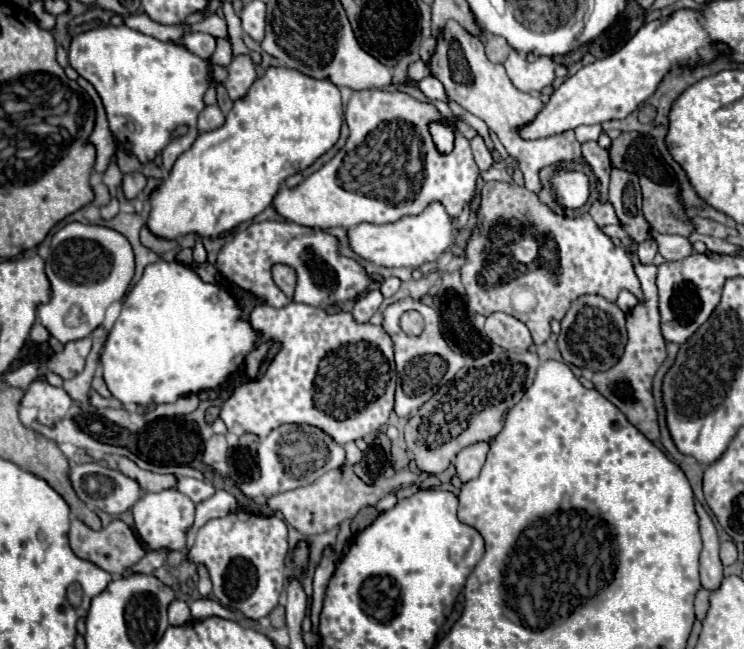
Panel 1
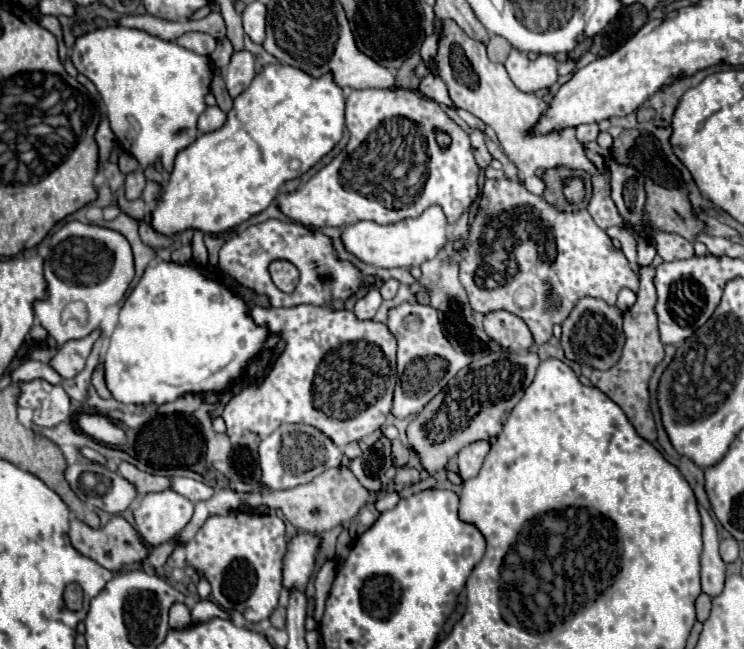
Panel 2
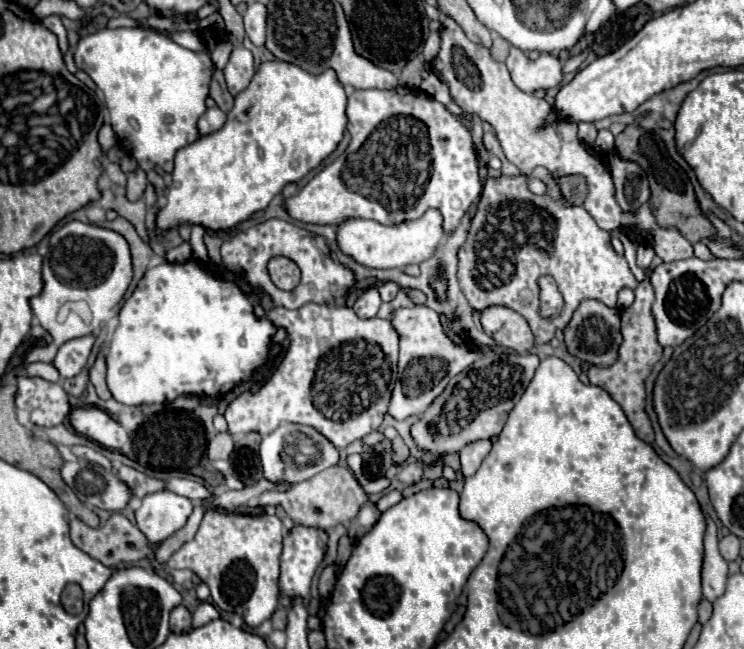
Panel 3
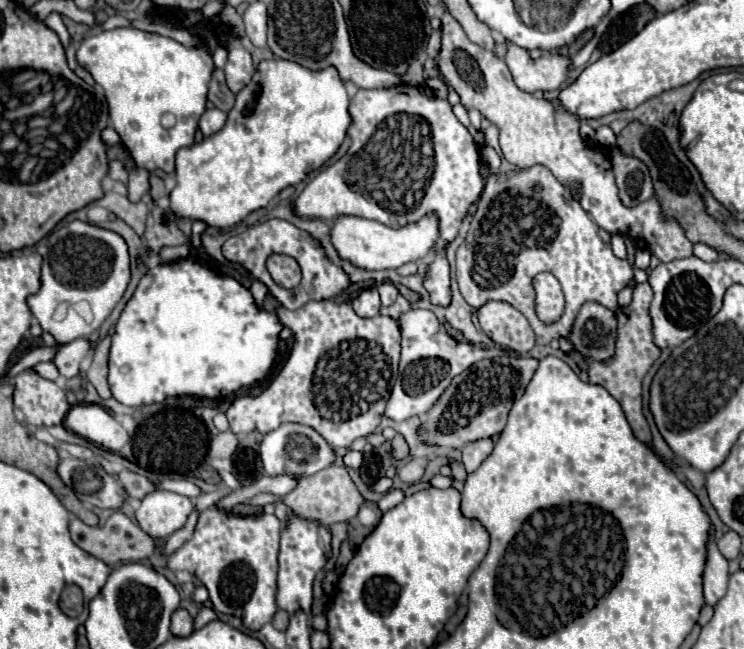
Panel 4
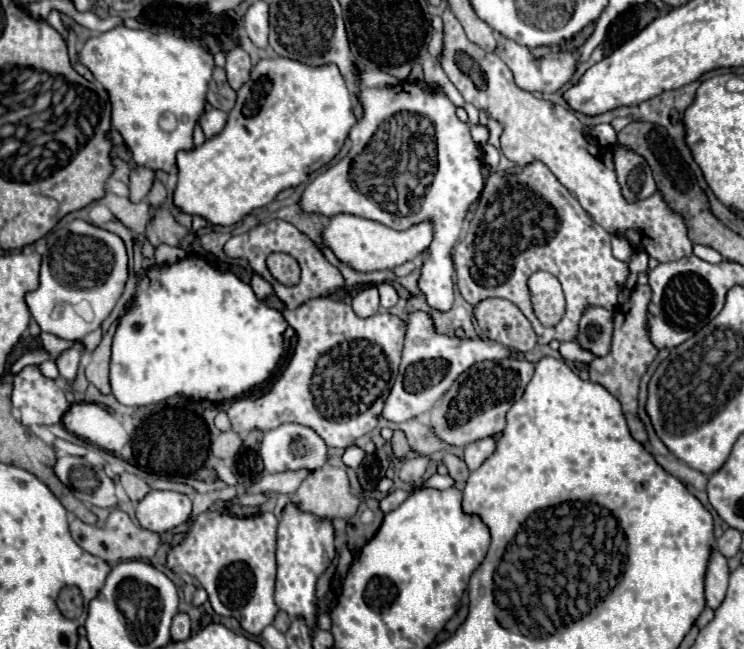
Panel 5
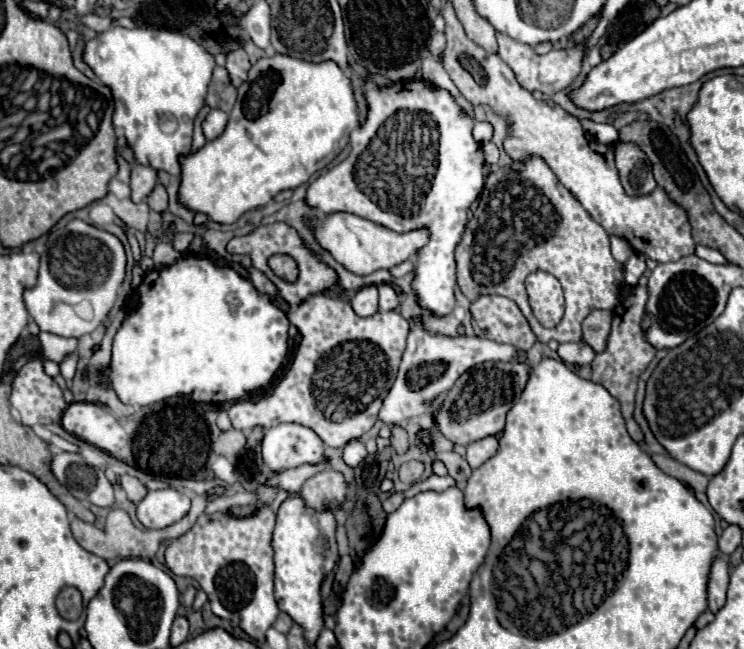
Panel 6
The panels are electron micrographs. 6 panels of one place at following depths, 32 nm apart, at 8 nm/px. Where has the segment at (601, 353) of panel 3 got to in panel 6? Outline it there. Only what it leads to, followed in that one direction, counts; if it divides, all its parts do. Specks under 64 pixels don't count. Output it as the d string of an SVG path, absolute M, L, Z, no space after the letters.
M596 308L582 322L582 342L588 344L596 354L600 354L608 346L610 328L612 328L612 312Z

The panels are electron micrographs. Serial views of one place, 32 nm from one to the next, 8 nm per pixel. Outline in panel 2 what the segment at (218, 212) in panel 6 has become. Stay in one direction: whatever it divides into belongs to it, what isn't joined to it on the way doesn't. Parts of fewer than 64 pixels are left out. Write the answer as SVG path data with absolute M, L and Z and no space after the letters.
M268 64L252 80L246 92L234 100L228 120L222 128L198 136L184 152L178 154L170 180L162 186L162 196L152 210L150 226L164 234L176 236L184 230L200 230L204 234L220 234L232 230L240 222L260 214L280 192L280 186L310 170L324 154L328 154L342 138L344 130L344 96L332 76L314 78L292 66Z

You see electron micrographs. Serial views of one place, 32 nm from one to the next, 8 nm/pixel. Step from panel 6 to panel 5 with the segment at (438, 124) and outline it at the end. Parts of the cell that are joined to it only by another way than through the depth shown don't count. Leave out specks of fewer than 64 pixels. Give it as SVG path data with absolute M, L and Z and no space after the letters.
M402 82L402 84L396 84L392 88L362 88L358 98L356 98L356 104L354 104L354 116L356 116L356 124L352 126L350 130L350 140L352 140L352 148L348 152L348 156L344 156L340 162L336 162L334 166L330 166L326 172L318 174L308 186L306 190L302 192L302 198L300 198L300 208L308 214L322 214L326 218L332 218L336 214L354 214L354 216L360 216L360 218L368 218L368 220L374 220L374 222L380 222L384 226L390 226L394 230L404 230L412 224L418 224L422 220L432 220L434 222L434 228L436 228L436 236L434 236L434 242L430 244L428 252L426 252L426 260L424 260L424 266L422 266L422 276L420 276L420 288L422 292L426 294L426 300L432 308L438 308L438 310L450 310L452 302L454 302L454 294L452 294L452 276L454 276L454 266L452 266L452 260L450 260L450 250L452 246L456 244L458 236L460 236L460 228L462 228L462 222L468 214L468 208L472 202L478 200L482 188L484 188L484 178L482 178L482 148L480 144L476 144L470 136L470 124L466 122L460 122L458 116L456 116L456 106L448 100L448 96L440 90L434 90L430 88L426 82L418 82L418 84L412 84L412 82Z

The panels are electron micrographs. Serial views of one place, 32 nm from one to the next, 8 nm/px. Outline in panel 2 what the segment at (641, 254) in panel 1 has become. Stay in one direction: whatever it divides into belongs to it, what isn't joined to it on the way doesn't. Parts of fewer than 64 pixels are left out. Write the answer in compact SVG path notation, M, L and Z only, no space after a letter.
M650 240L638 242L638 264L640 266L648 266L652 264L652 258L656 256L656 246Z

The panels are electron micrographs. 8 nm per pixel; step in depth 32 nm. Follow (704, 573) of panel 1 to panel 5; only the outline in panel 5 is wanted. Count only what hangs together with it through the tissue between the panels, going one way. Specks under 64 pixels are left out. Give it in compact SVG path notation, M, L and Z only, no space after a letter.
M714 548L710 554L710 564L706 570L706 604L710 608L716 608L724 596L726 596L726 588L728 588L728 562L726 558Z

